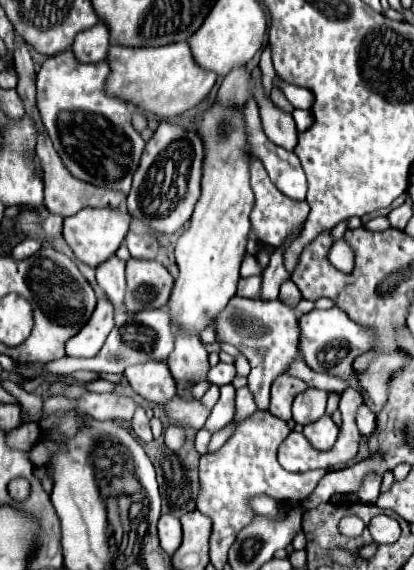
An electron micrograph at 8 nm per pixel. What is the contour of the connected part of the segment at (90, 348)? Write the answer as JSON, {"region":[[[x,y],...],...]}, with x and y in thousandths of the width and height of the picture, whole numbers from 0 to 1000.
{"region":[[[249,523],[234,530],[234,540],[215,558],[210,572],[200,572],[200,579],[191,579],[191,586],[181,586],[181,593],[162,600],[157,607],[162,625],[225,628],[244,614],[268,575],[273,575],[273,537],[263,526]]]}

